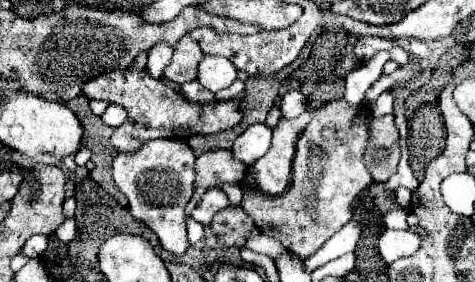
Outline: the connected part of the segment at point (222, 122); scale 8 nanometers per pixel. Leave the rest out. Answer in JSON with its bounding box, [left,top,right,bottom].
[84,68,242,152]

